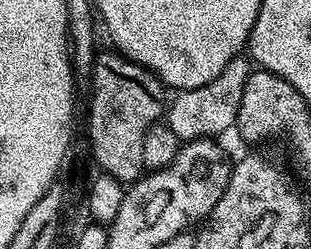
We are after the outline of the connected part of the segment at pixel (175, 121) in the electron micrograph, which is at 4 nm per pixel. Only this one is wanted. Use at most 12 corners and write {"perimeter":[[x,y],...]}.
{"perimeter":[[248,57],[181,91],[166,122],[182,141],[236,126]]}

